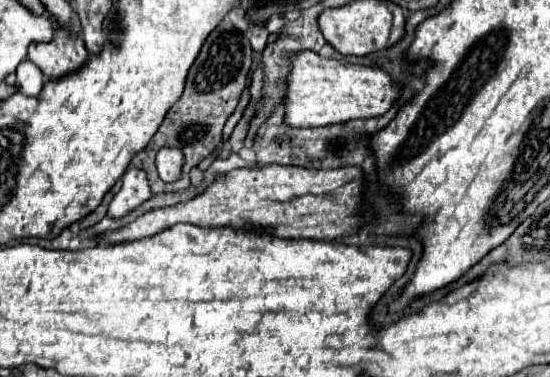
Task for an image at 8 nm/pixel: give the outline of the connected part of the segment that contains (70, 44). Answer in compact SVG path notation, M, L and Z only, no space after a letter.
M54 18L52 24L54 40L48 44L32 44L28 50L28 60L32 60L48 80L56 80L72 70L78 70L84 66L84 60L90 58L82 38L68 38L70 34L56 26Z

